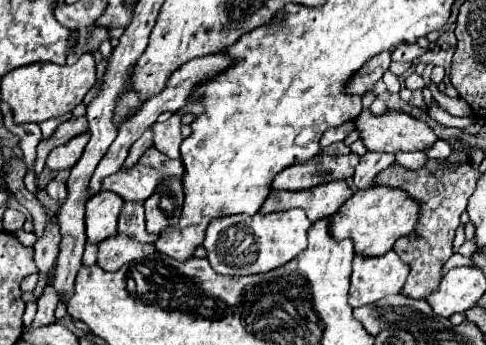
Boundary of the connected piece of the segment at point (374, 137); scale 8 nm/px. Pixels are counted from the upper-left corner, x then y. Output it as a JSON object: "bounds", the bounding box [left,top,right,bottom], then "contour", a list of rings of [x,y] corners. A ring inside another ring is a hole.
{"bounds":[354,108,436,154],"contour":[[[362,108],[358,118],[354,118],[354,126],[360,132],[360,140],[368,150],[388,150],[390,154],[396,154],[398,150],[402,152],[416,152],[416,150],[426,150],[430,144],[436,142],[436,134],[432,132],[426,122],[416,120],[404,112],[398,110],[386,110],[384,114],[372,114],[370,108]]]}

